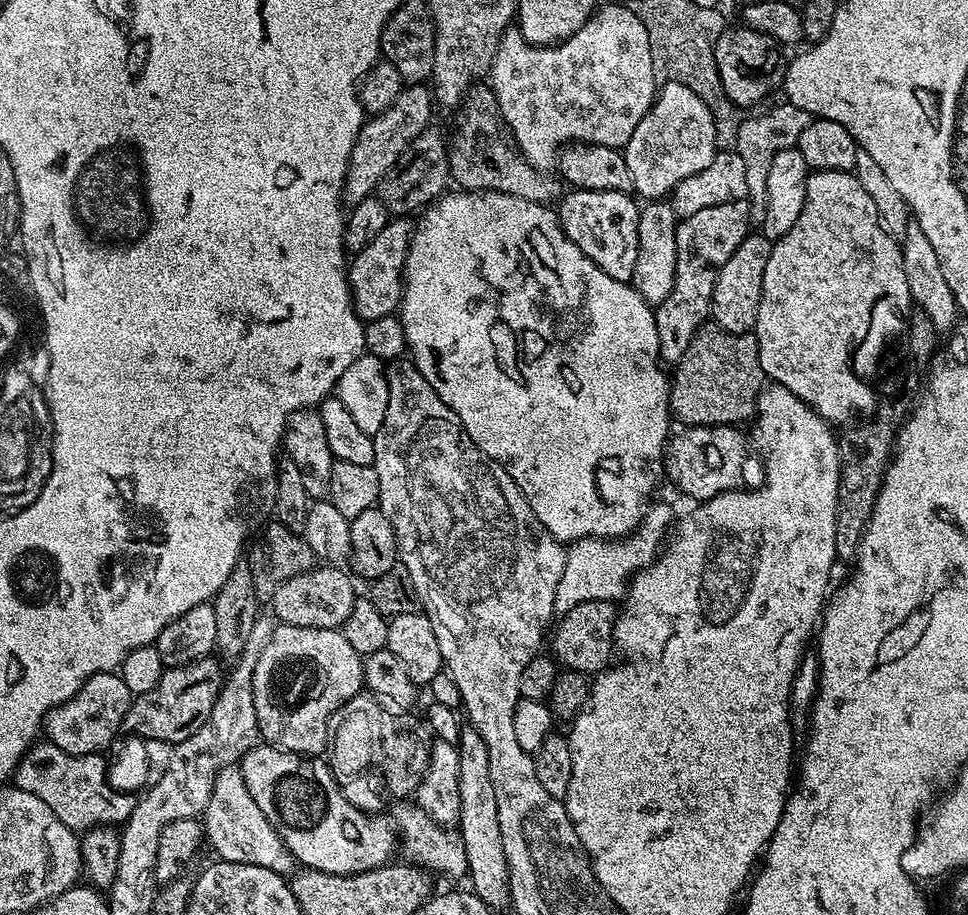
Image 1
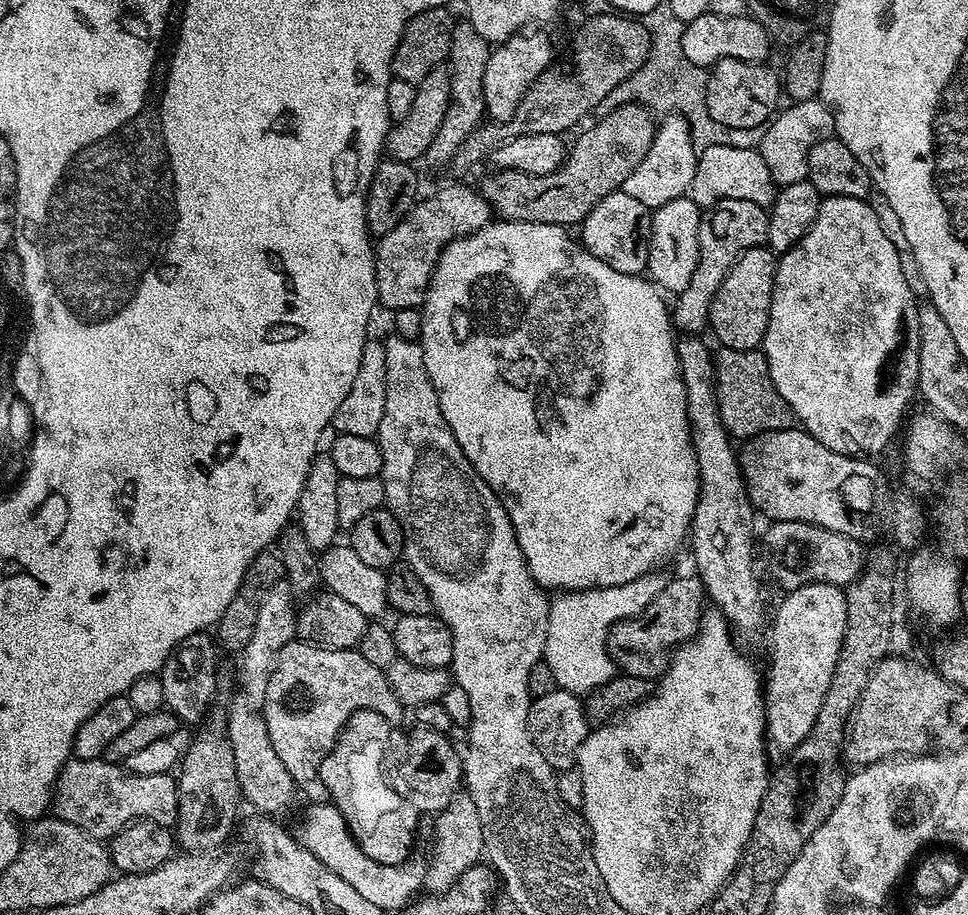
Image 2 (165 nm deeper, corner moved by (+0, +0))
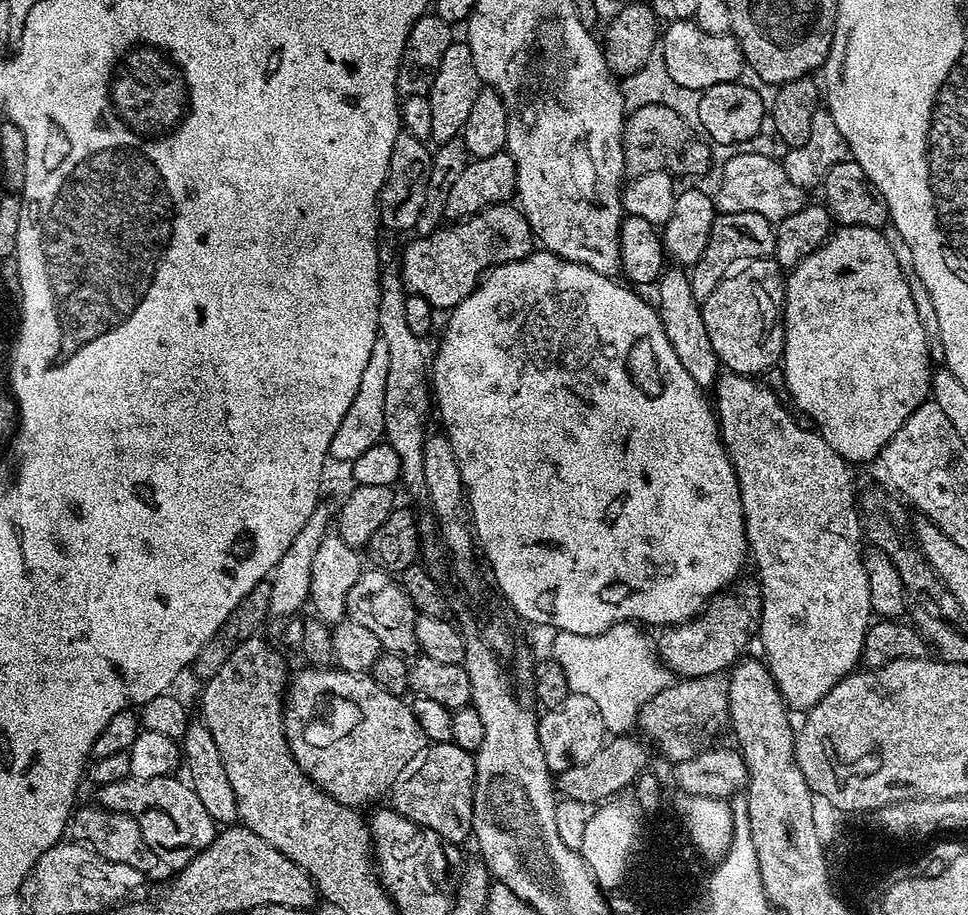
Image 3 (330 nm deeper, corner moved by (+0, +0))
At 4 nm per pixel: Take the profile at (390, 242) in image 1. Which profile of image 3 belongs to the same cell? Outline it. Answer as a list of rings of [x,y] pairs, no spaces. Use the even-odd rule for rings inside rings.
[[[515,203],[492,204],[474,216],[445,223],[428,236],[417,235],[404,248],[398,267],[405,293],[426,298],[434,310],[451,310],[465,300],[489,268],[518,262],[534,251],[532,228]]]

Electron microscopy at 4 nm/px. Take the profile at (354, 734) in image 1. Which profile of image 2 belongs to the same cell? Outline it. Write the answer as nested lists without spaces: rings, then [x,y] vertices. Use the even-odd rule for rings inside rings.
[[[355,711],[344,724],[335,746],[319,764],[317,779],[326,786],[331,803],[342,813],[362,852],[379,865],[398,865],[411,855],[413,833],[422,812],[414,802],[404,805],[403,798],[390,788],[382,769],[370,768],[378,760],[372,750],[381,744],[386,724],[387,717],[377,711]]]

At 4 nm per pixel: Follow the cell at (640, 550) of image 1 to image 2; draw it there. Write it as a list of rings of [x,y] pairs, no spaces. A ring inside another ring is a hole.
[[[653,570],[626,582],[622,586],[610,586],[609,588],[582,588],[579,590],[564,590],[559,593],[560,596],[551,601],[548,606],[548,625],[546,626],[546,646],[542,663],[550,666],[554,673],[554,682],[557,689],[566,692],[575,692],[577,694],[587,694],[593,692],[598,686],[610,682],[613,676],[617,675],[618,669],[608,656],[608,632],[620,620],[632,620],[658,594],[662,594],[664,587],[668,585],[669,577],[663,576],[660,570]]]

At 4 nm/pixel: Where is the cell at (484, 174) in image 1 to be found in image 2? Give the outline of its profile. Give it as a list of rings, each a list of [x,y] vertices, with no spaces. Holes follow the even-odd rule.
[[[624,104],[620,108],[614,109],[612,112],[603,113],[593,128],[588,128],[584,132],[584,136],[580,136],[576,140],[576,145],[571,145],[570,151],[567,153],[564,164],[560,167],[559,172],[551,172],[546,176],[531,176],[525,172],[519,172],[513,168],[505,168],[503,170],[493,171],[493,176],[485,178],[481,184],[478,184],[478,191],[484,197],[484,201],[488,203],[488,207],[492,209],[497,217],[505,220],[521,220],[522,222],[538,222],[539,224],[559,224],[561,226],[573,226],[572,224],[579,225],[589,214],[590,210],[594,210],[594,206],[598,206],[598,202],[602,202],[602,198],[606,198],[606,194],[614,194],[615,192],[623,189],[626,178],[630,178],[630,174],[634,174],[634,170],[638,166],[638,162],[642,162],[642,158],[646,158],[646,150],[650,150],[650,142],[654,138],[658,124],[654,119],[652,121],[653,113],[645,108],[643,104]]]

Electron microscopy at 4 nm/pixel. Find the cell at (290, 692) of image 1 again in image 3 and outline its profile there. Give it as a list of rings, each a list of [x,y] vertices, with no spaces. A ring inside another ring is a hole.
[[[304,666],[301,672],[293,671],[291,673],[284,698],[284,733],[286,742],[290,746],[290,754],[294,754],[294,762],[311,778],[312,782],[317,784],[330,798],[334,798],[334,802],[347,804],[349,808],[357,810],[363,809],[363,804],[371,805],[376,802],[371,802],[371,800],[376,800],[379,796],[387,797],[393,785],[405,775],[406,769],[423,753],[426,747],[422,726],[418,726],[418,718],[414,718],[412,705],[407,699],[382,690],[382,686],[378,686],[378,682],[374,682],[371,674],[347,672],[335,666]]]

